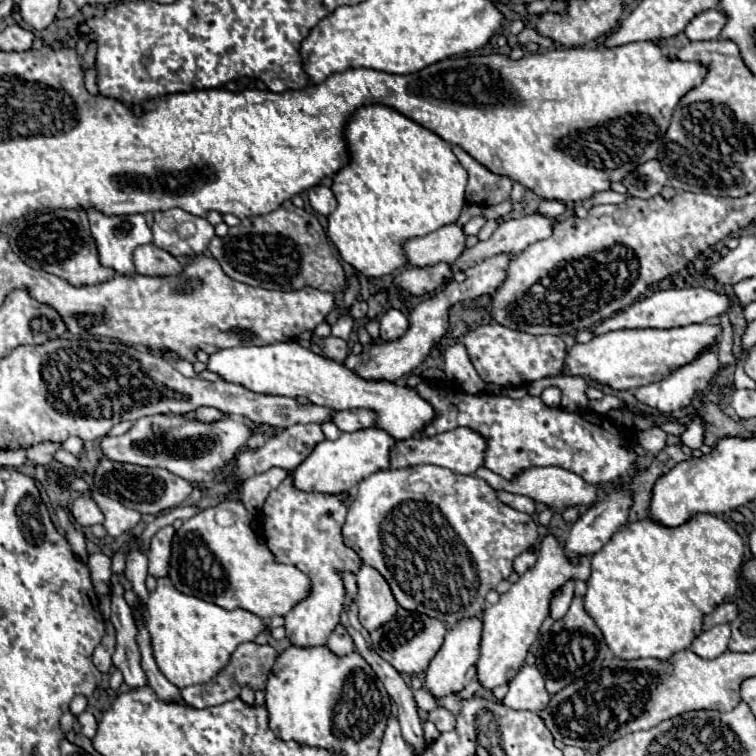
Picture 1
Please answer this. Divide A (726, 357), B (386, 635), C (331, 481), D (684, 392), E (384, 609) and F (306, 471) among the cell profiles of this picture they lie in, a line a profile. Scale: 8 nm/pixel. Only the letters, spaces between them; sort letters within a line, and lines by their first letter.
A
B
C F
D
E

